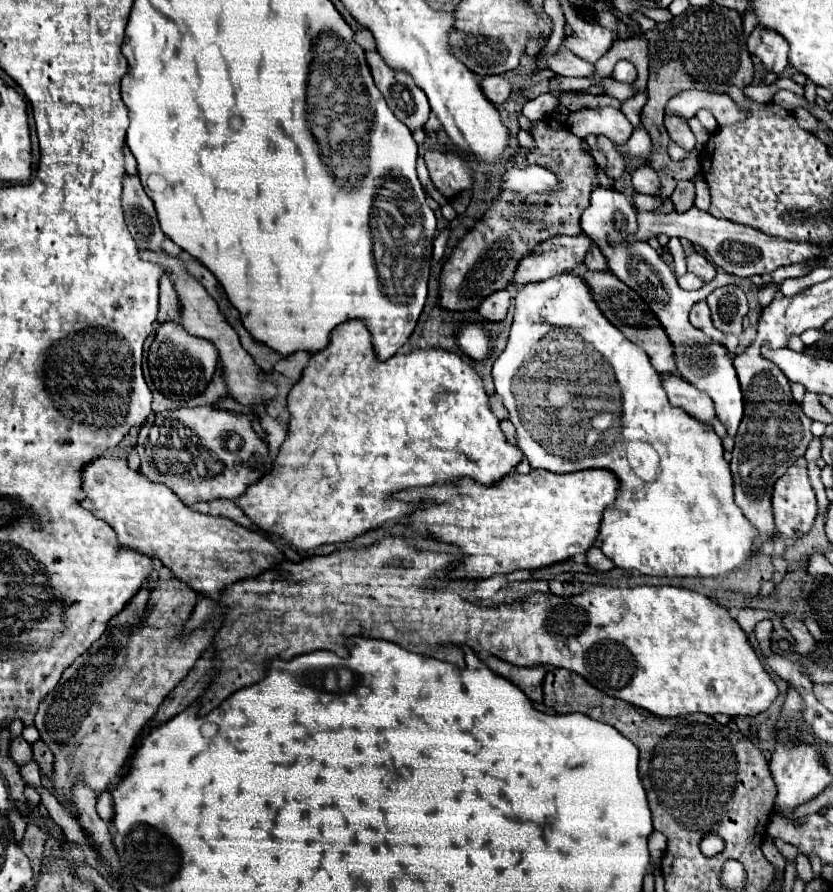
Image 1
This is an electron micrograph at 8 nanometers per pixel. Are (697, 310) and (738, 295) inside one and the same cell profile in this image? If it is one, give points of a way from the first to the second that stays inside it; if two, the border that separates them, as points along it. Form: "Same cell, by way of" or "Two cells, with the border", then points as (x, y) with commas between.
Two cells, with the border (706, 300), (708, 307), (711, 311), (712, 321), (714, 322), (716, 329), (719, 329), (722, 333), (725, 334)

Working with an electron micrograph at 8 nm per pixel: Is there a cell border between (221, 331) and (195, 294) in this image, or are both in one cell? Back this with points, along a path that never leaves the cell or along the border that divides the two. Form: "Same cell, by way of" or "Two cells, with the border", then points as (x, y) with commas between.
Same cell, by way of (203, 314)

